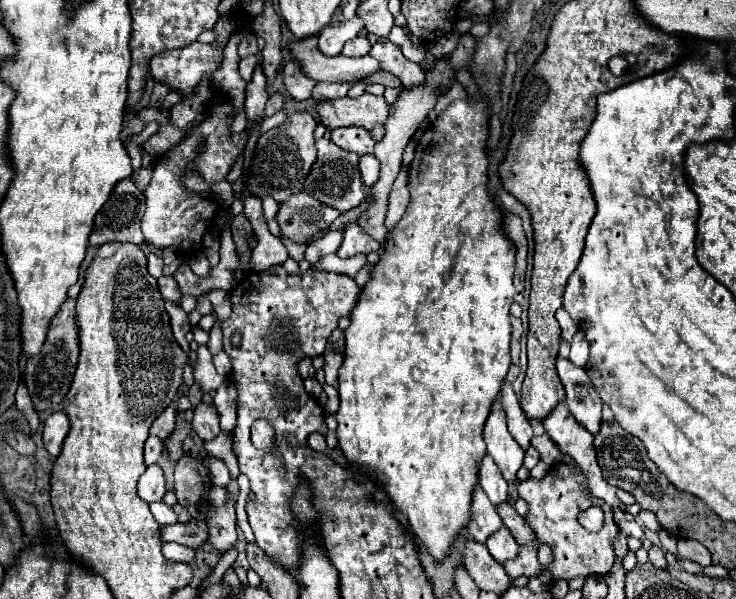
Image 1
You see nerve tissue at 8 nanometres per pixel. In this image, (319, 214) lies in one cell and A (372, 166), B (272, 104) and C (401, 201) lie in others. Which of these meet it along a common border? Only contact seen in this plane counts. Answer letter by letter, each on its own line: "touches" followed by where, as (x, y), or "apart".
A: apart
B: apart
C: apart

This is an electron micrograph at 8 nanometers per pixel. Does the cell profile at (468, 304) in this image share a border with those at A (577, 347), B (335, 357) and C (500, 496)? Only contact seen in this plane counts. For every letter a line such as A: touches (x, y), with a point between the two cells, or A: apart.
A: apart
B: touches (343, 360)
C: touches (478, 469)

